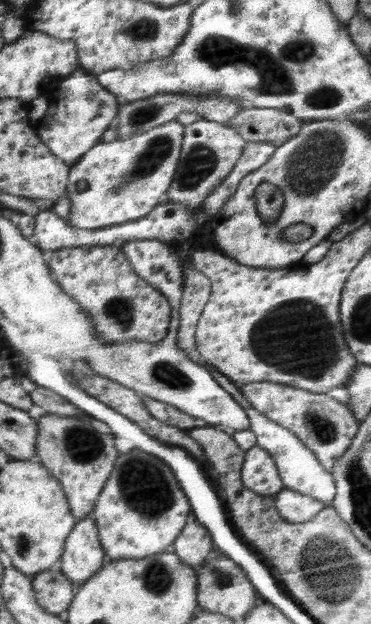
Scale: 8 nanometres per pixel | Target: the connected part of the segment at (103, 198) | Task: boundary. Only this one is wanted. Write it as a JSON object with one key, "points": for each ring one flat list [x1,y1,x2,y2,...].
{"points":[[173,120,129,138,99,140,69,171,71,208,66,223,80,229,117,226,144,218,156,209,176,173,185,126]]}

